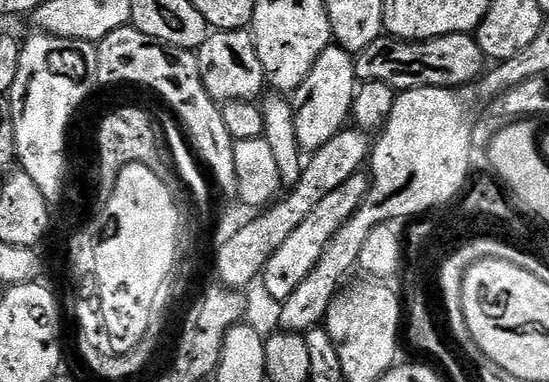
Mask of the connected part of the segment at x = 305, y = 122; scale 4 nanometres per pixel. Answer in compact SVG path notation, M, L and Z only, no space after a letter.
M338 44L328 45L326 51L318 55L310 75L306 75L306 79L291 98L294 131L298 135L301 150L315 151L322 147L322 143L330 143L330 139L334 139L334 135L338 135L349 124L357 84L353 54Z

